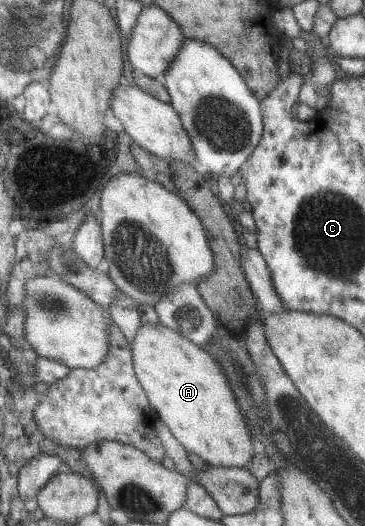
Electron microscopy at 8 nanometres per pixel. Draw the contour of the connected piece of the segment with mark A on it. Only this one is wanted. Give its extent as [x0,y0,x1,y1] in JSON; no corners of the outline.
[131,322,255,467]

